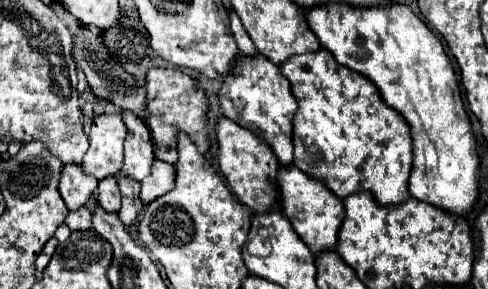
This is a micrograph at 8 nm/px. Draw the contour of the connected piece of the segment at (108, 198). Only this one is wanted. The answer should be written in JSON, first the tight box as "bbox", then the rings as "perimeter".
{"bbox":[98,177,120,211],"perimeter":[[[116,177],[98,181],[98,201],[106,211],[118,211],[120,209],[120,191]]]}

